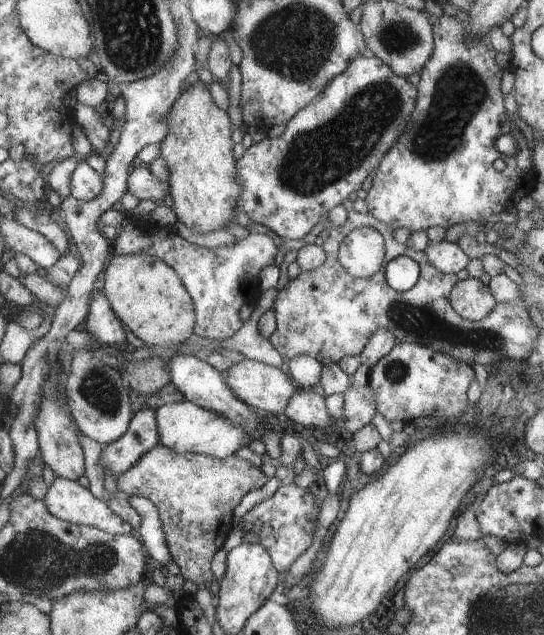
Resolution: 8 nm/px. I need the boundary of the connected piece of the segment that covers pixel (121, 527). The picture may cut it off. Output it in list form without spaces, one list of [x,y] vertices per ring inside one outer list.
[[[56,477],[48,487],[44,502],[48,510],[60,520],[80,526],[91,526],[111,535],[131,533],[131,524],[115,515],[106,501],[99,501],[78,481]]]

